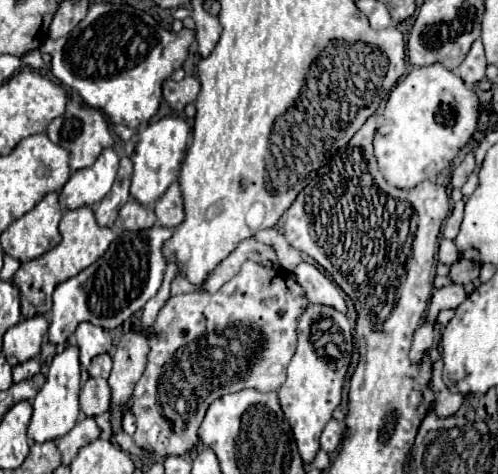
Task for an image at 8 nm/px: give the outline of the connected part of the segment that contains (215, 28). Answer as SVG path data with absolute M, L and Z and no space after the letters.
M193 9L191 17L197 27L197 45L199 45L197 49L201 57L207 57L221 37L221 25L217 17L211 17L205 9Z

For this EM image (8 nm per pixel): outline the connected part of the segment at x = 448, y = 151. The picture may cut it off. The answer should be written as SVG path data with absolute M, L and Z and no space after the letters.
M433 63L427 67L415 67L405 79L401 79L393 87L383 111L383 123L375 133L373 145L381 173L387 177L391 185L403 189L415 187L425 179L435 179L445 167L451 165L459 149L471 139L473 131L477 129L479 111L481 111L479 95L473 89L469 89L463 83L463 79L453 71L449 71L445 65Z

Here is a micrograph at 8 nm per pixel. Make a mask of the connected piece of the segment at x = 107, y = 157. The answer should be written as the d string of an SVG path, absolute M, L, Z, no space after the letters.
M105 149L99 159L87 167L79 169L71 175L71 179L65 183L63 191L59 193L59 205L61 209L79 209L79 207L91 207L93 203L101 201L115 181L119 167L119 157L113 149Z

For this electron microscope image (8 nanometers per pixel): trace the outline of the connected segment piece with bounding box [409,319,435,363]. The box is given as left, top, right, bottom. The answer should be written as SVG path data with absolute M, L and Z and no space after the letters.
M435 319L433 321L423 321L419 325L419 329L415 331L415 339L413 339L413 347L411 347L411 361L417 363L423 353L433 345L433 337L435 337Z

